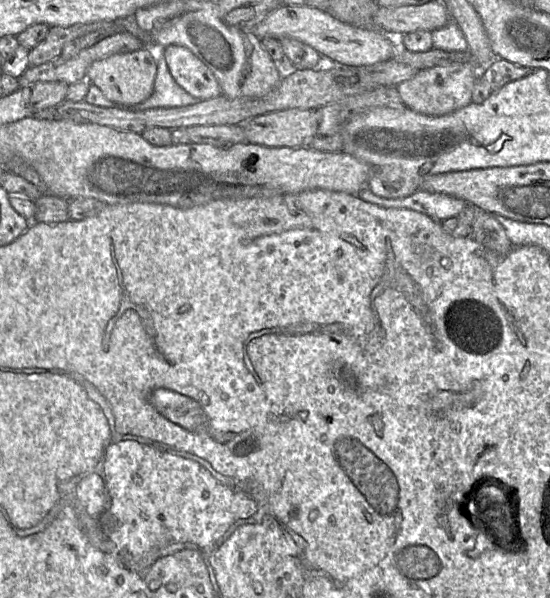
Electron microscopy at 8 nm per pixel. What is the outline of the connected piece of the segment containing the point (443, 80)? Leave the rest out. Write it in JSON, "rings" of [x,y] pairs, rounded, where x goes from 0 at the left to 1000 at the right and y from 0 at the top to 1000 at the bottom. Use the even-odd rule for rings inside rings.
{"rings":[[[825,104],[762,117],[749,130],[722,142],[738,179],[778,194],[804,194],[842,181],[858,171],[862,139],[871,114],[860,107]]]}

